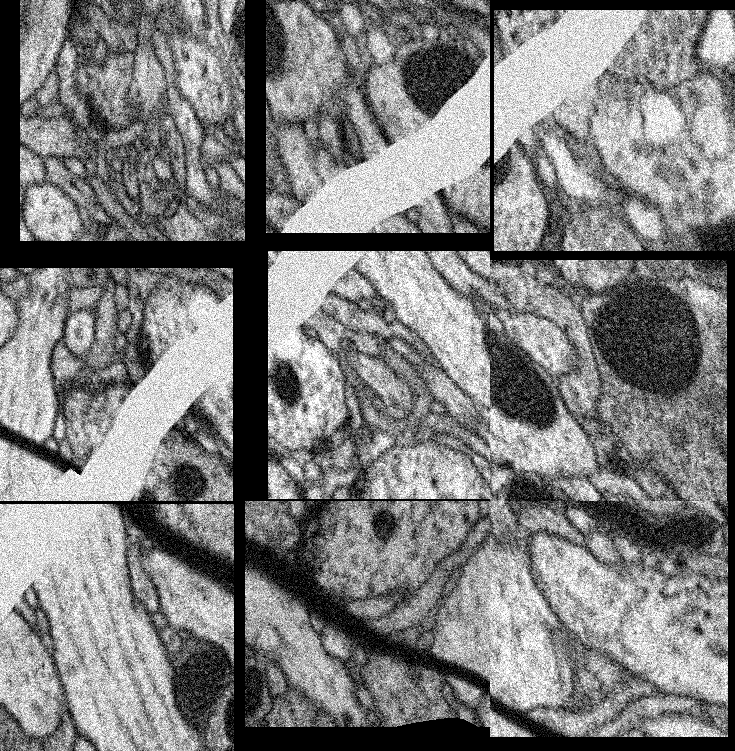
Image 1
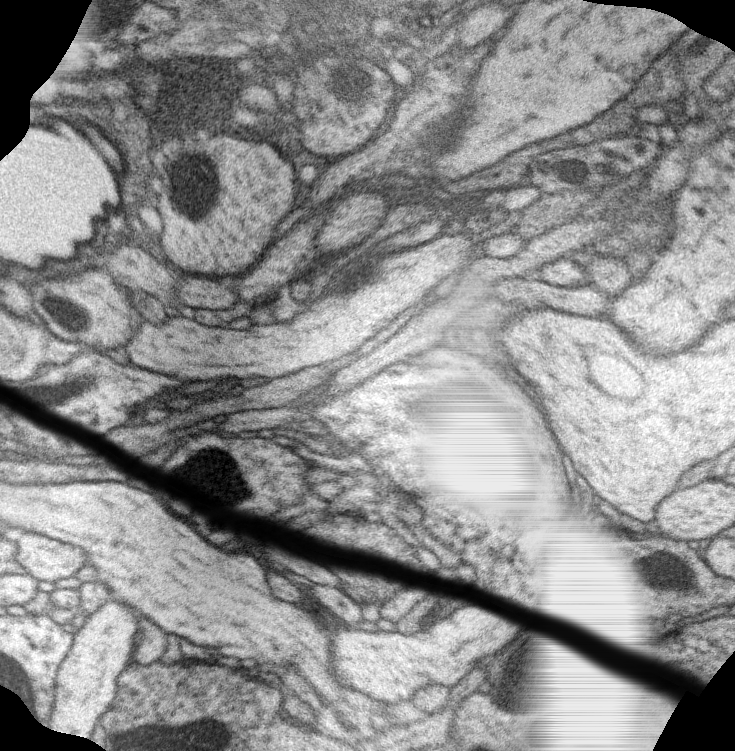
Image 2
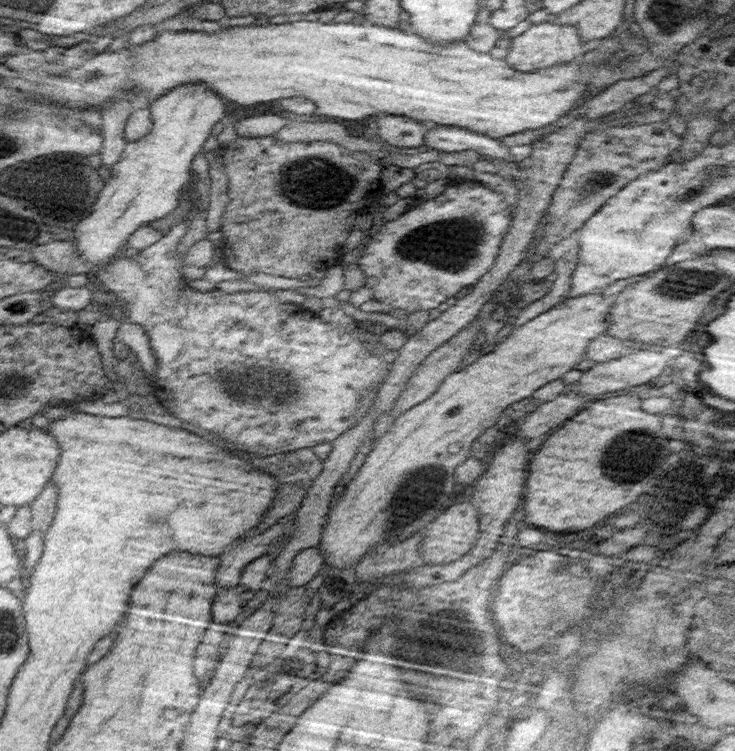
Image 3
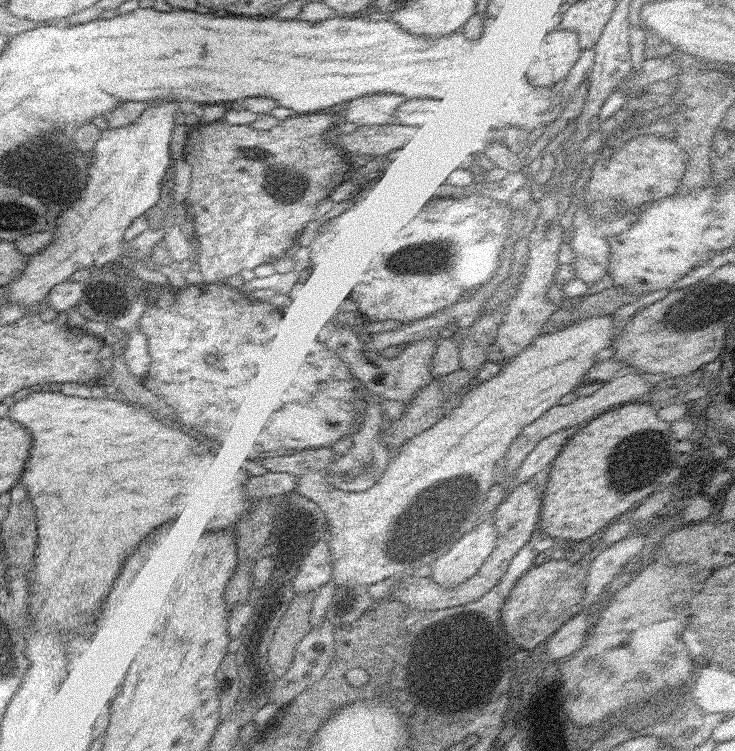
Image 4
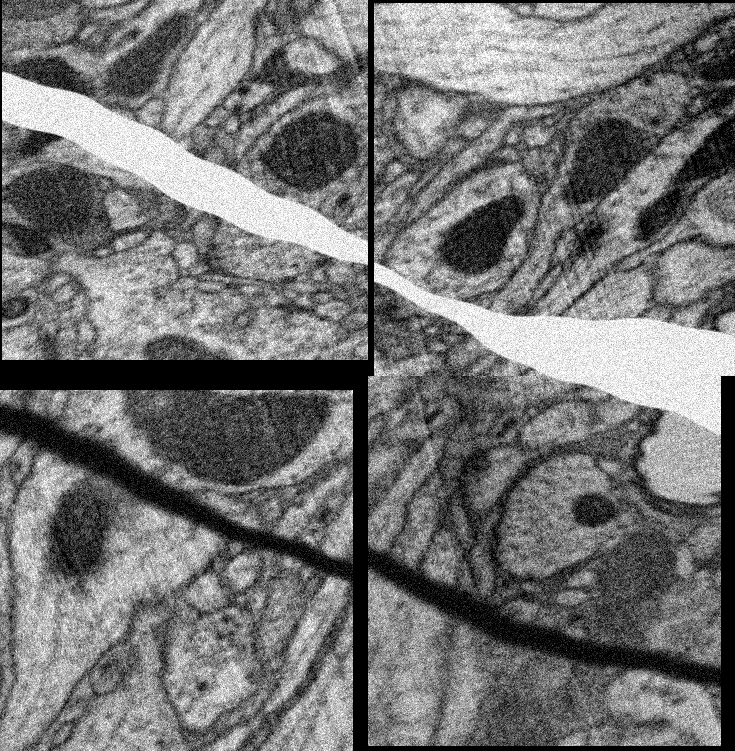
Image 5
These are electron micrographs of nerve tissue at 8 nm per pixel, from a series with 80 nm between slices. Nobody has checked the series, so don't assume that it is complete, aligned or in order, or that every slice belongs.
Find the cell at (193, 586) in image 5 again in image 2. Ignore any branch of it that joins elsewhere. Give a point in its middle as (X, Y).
(607, 274)

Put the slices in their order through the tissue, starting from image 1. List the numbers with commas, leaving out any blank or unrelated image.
1, 4, 3, 2, 5

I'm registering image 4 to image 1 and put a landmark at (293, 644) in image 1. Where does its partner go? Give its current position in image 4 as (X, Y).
(59, 258)

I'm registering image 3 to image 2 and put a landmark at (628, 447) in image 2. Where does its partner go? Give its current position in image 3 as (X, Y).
(133, 476)

